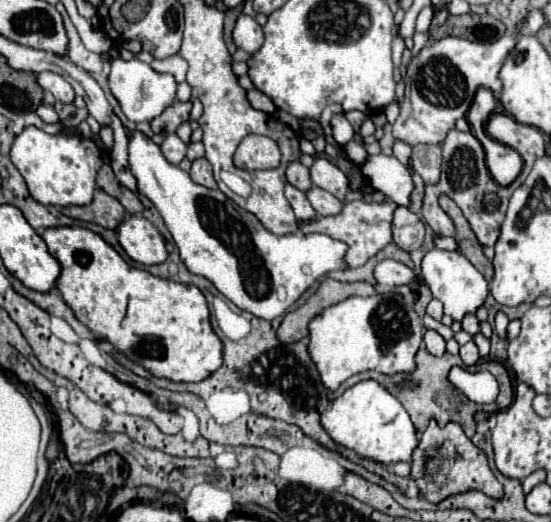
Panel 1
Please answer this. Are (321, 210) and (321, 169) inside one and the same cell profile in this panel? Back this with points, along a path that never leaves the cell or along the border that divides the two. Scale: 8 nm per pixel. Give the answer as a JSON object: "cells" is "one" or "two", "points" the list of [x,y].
{"cells":"two","points":[[313,185],[326,190],[326,192],[330,192],[330,194],[333,194],[343,203]]}

